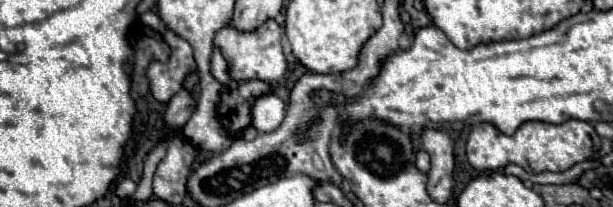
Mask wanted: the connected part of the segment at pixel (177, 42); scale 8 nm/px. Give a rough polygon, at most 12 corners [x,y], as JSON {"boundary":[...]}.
{"boundary":[[173,31],[167,63],[147,69],[151,93],[167,103],[195,69],[191,45]]}

